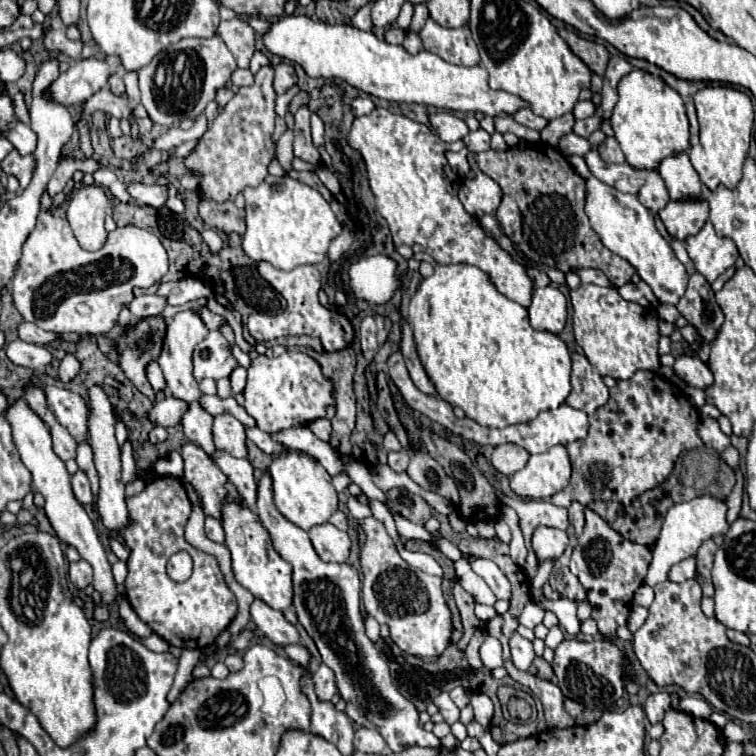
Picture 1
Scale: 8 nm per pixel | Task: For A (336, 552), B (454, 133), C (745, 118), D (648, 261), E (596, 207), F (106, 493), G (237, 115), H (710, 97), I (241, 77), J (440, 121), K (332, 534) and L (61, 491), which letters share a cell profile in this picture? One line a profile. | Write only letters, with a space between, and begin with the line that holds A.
A K
B J
C H
D E
F
G
I
L

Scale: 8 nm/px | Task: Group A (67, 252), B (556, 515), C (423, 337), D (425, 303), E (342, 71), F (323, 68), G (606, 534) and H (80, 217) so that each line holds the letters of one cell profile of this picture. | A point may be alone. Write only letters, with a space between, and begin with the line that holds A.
A
B
C D
E F
G
H

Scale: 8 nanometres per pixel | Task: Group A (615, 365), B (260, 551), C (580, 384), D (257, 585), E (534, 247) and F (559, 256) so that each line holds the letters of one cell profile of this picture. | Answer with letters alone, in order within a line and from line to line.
A
B D
C
E F

